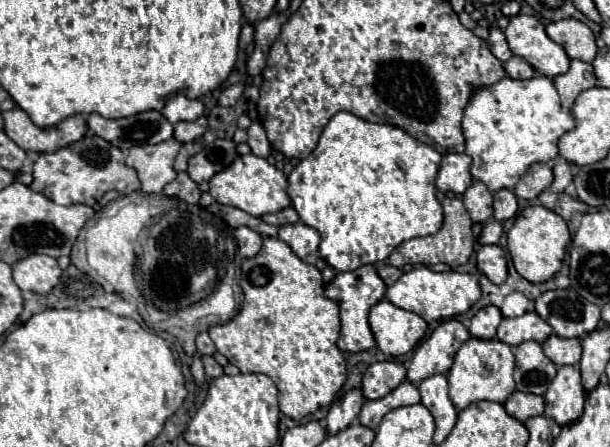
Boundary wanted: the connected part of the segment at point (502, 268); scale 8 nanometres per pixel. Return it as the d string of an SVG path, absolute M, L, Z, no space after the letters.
M496 244L480 246L478 250L478 268L488 276L490 282L502 284L506 280L506 256L504 250Z

